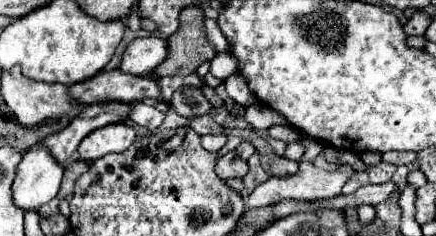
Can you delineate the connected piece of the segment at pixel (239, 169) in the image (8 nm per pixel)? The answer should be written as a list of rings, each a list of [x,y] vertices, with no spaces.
[[[227,152],[225,156],[221,156],[215,164],[215,172],[217,176],[221,176],[223,180],[227,178],[243,178],[249,172],[247,162],[243,162],[237,152]]]

